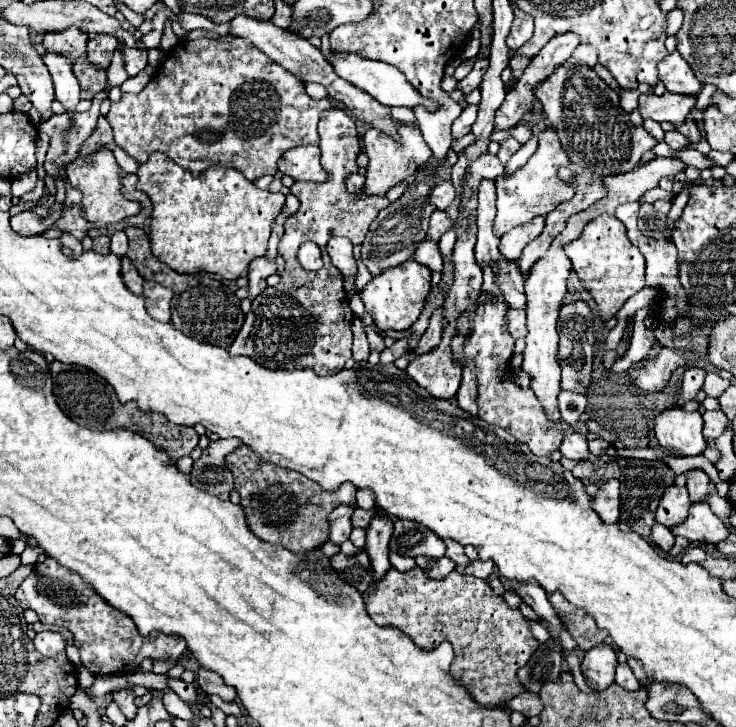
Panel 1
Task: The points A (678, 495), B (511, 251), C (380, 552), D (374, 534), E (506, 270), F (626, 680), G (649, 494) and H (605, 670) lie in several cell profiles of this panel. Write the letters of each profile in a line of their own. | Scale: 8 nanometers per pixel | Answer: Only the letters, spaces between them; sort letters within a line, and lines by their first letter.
A
B
C D
E
F
G
H

